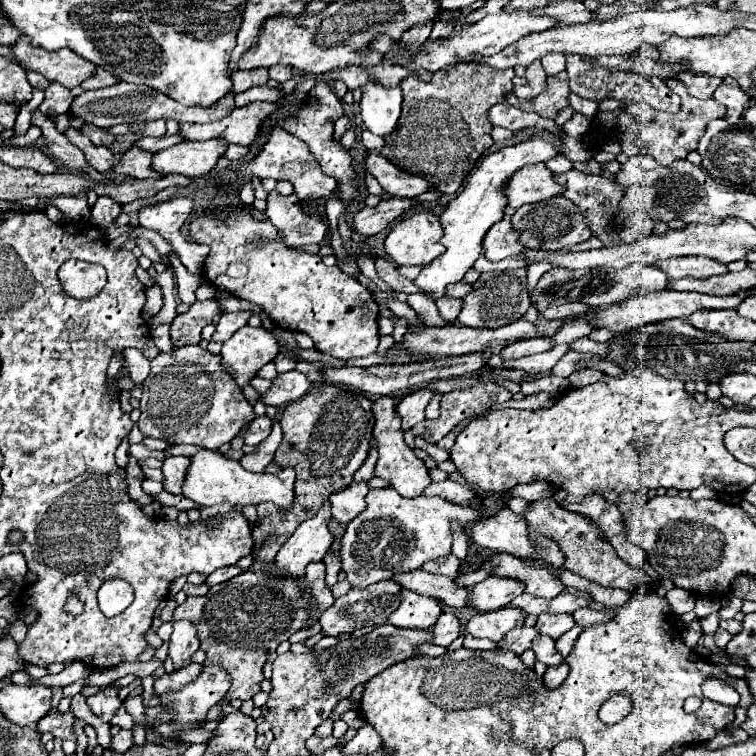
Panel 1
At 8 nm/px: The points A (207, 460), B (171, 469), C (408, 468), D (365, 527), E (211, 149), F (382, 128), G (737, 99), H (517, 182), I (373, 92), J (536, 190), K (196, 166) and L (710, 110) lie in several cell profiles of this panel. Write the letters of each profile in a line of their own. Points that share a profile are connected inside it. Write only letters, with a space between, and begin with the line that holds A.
A
B
C
D
E K
F I
G
H J
L

